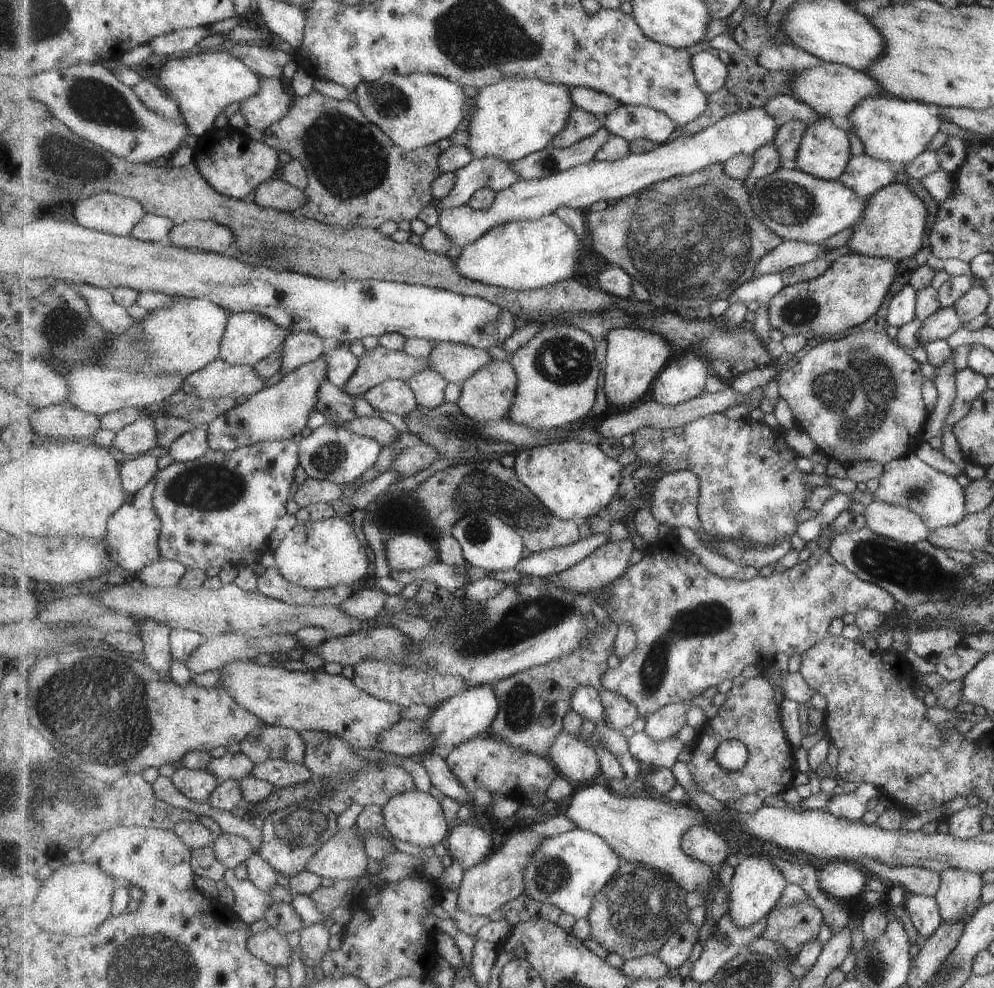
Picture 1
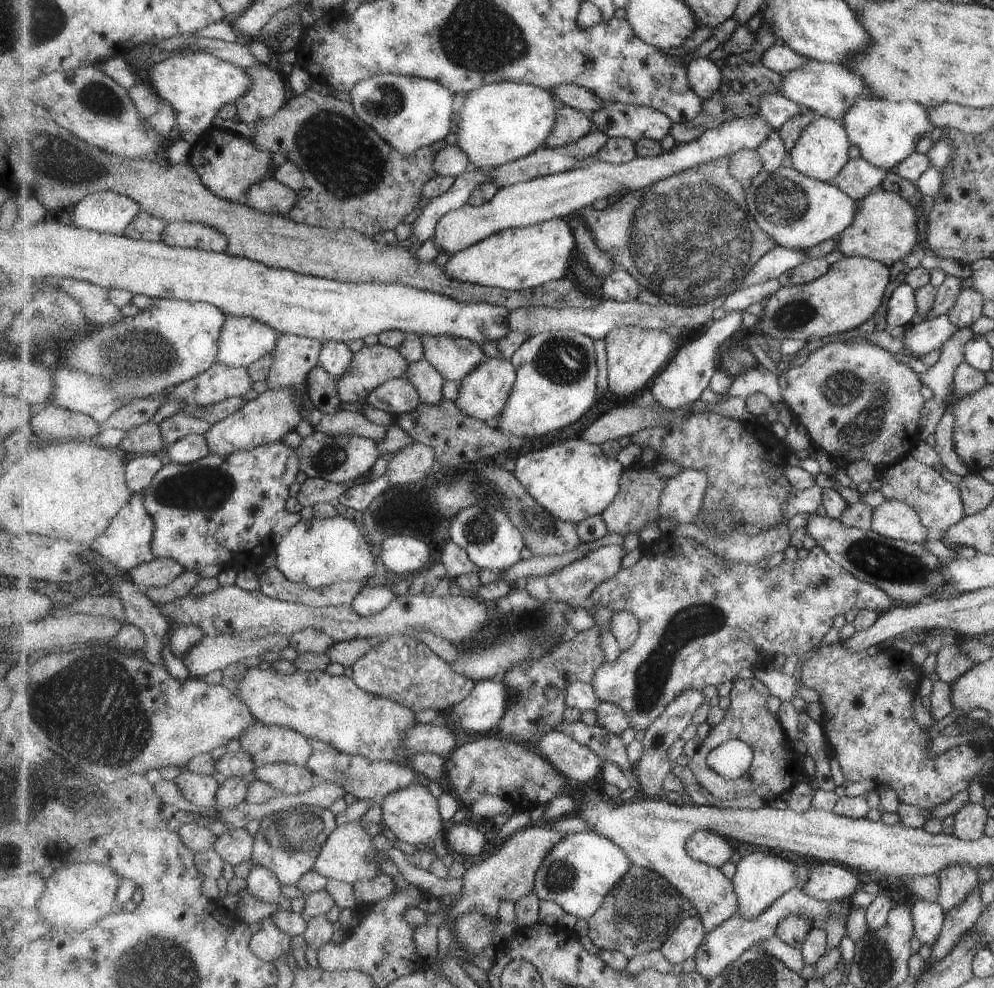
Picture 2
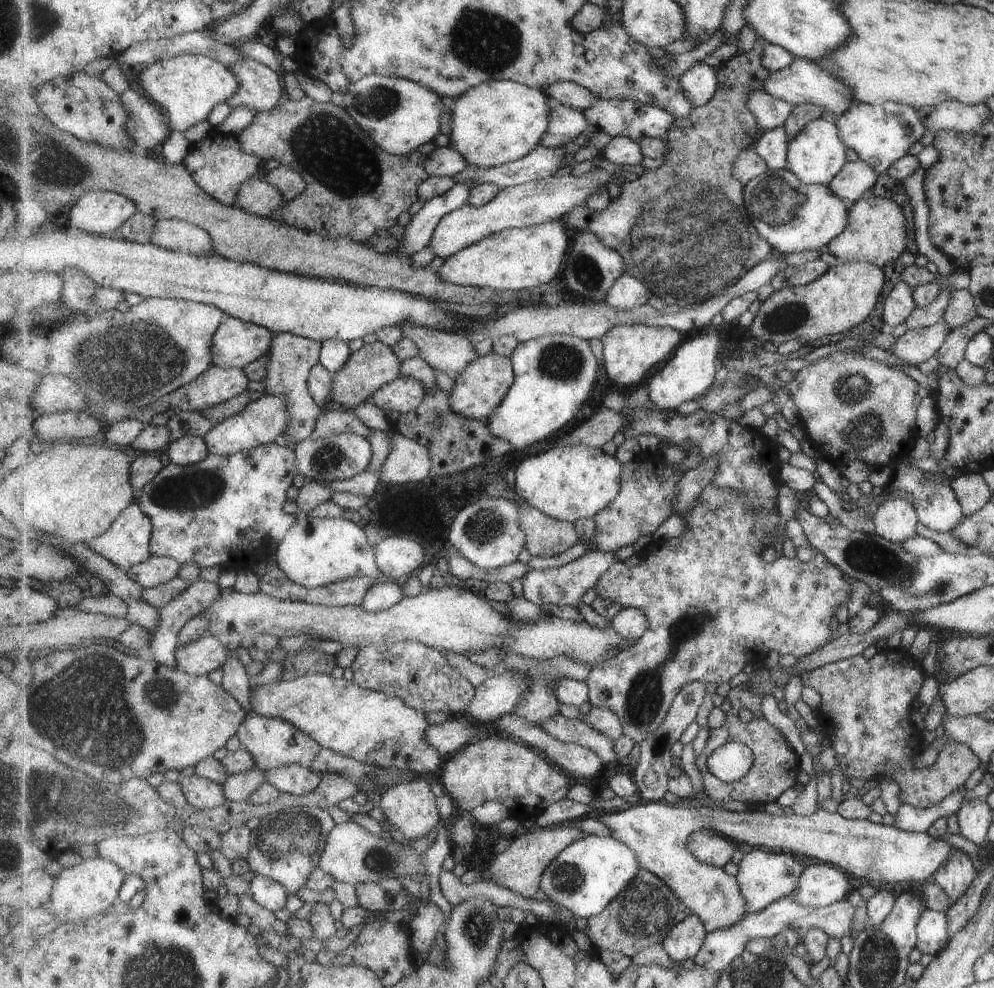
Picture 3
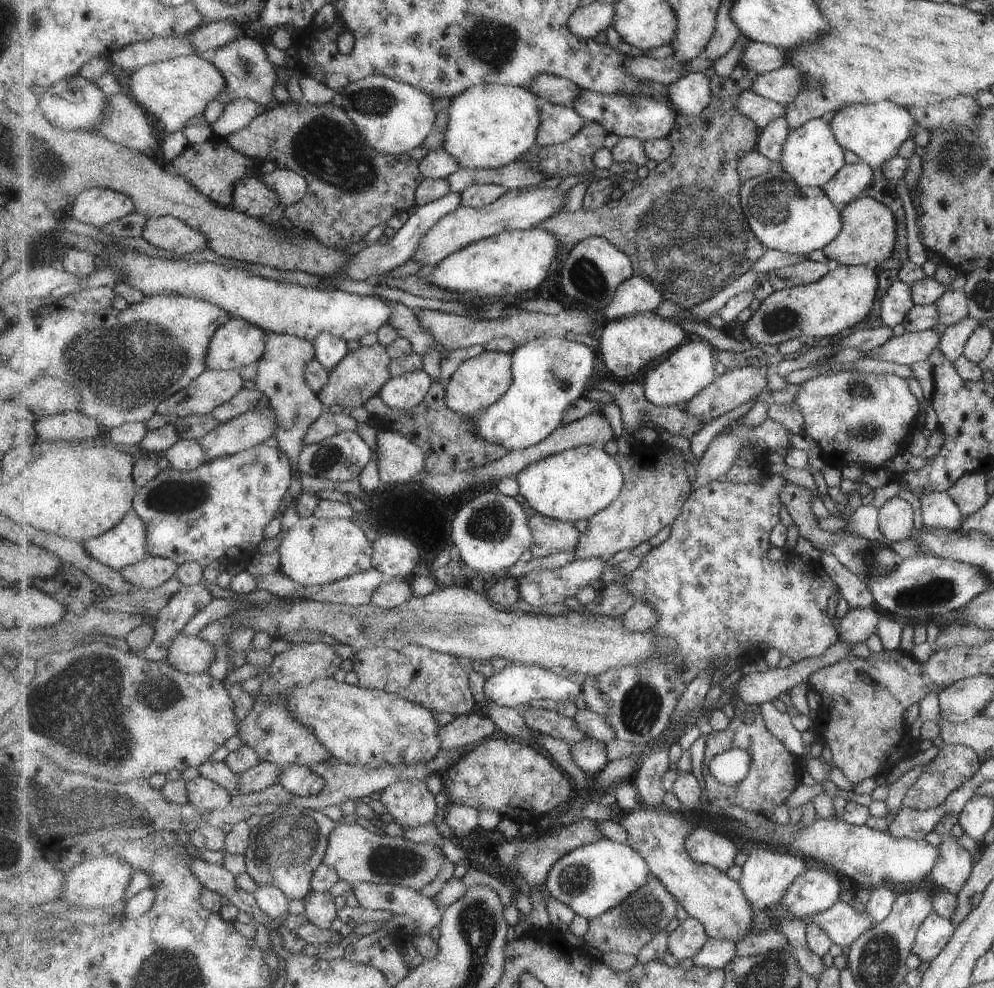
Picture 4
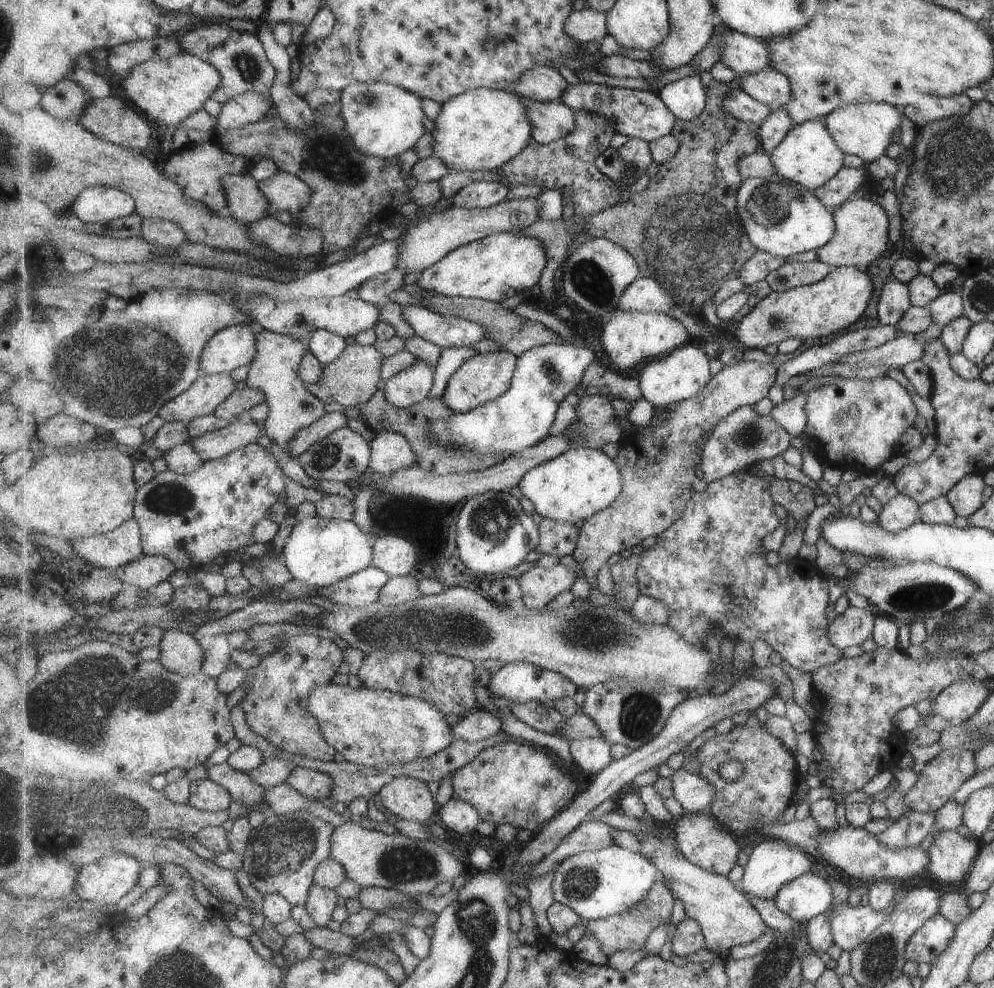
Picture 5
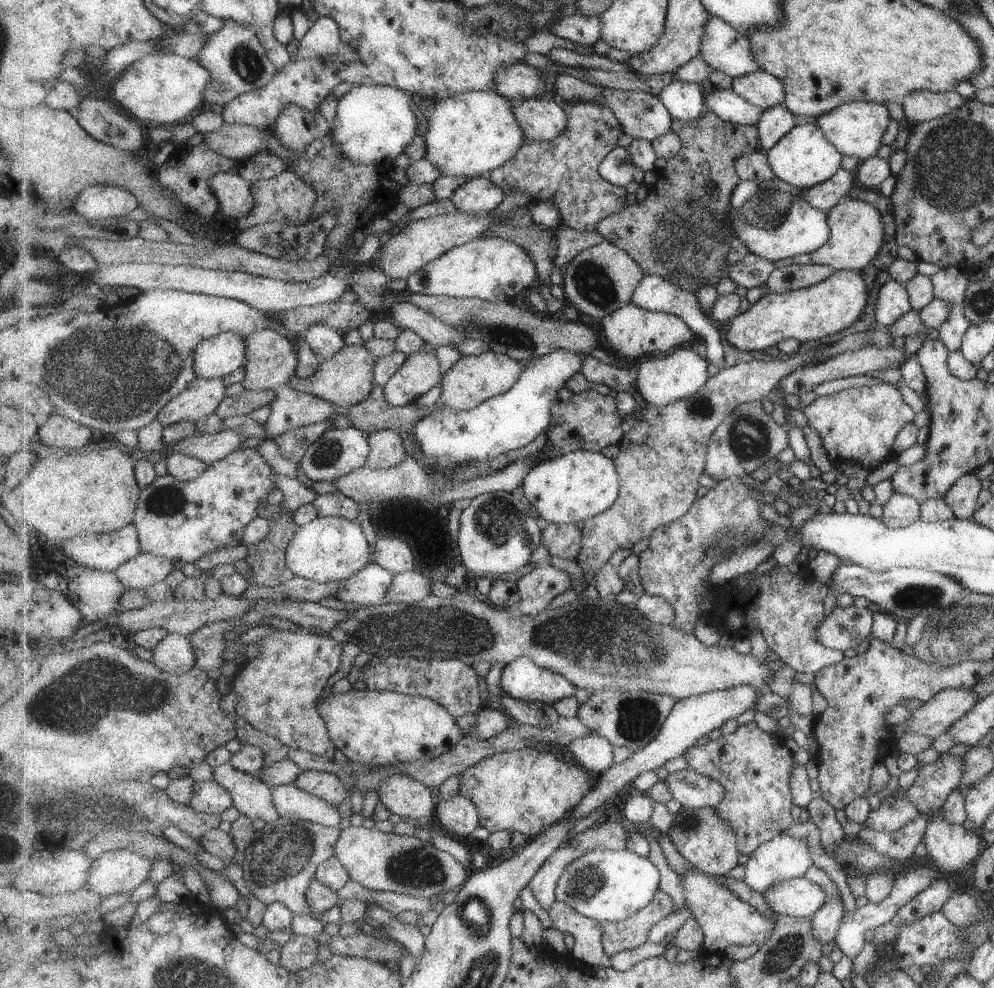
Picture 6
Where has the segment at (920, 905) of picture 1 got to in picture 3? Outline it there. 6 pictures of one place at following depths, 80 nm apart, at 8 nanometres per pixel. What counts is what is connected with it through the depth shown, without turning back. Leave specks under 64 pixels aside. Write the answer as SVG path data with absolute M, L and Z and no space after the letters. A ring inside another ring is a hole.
M922 908L915 925L915 947L922 953L935 956L945 948L948 942L948 922L942 912Z

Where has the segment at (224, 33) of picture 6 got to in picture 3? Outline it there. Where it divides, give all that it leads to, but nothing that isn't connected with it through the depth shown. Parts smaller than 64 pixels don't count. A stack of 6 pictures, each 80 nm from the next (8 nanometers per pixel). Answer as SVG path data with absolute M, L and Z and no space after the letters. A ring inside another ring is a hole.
M245 55L229 68L240 82L238 91L226 100L231 109L248 106L260 113L273 110L279 104L285 92L283 79L269 66Z

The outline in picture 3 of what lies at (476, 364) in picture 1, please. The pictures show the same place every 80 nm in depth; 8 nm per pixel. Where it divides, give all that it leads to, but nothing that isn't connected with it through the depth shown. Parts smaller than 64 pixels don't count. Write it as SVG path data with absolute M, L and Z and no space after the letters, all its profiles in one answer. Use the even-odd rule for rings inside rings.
M403 325L402 329L404 336L417 344L421 358L449 376L461 374L478 357L475 345L462 335L427 326Z

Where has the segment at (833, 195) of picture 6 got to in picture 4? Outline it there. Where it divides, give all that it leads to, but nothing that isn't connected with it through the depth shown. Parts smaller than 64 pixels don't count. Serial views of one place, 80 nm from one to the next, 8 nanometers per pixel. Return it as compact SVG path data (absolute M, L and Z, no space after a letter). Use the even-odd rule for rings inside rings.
M859 161L856 164L844 164L822 187L825 196L836 206L842 207L859 196L872 178L870 166Z

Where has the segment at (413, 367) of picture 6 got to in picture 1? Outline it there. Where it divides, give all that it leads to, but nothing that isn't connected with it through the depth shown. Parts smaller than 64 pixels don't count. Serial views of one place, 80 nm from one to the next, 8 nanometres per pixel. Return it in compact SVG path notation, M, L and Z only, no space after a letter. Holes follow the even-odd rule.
M389 379L378 384L363 396L373 409L403 416L415 412L418 408L416 392L409 382L401 379Z

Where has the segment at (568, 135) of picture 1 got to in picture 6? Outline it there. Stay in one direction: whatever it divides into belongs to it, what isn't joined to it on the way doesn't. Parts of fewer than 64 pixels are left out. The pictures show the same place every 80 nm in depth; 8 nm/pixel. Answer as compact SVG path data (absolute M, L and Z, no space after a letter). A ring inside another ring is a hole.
M528 98L513 106L517 121L527 139L550 141L558 137L569 122L569 115L559 99Z

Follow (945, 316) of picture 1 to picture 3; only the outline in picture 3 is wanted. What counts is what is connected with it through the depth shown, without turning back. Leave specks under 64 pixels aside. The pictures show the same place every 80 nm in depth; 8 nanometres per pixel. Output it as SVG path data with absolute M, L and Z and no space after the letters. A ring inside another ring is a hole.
M943 319L928 327L907 329L888 350L910 366L921 364L936 354L950 329Z

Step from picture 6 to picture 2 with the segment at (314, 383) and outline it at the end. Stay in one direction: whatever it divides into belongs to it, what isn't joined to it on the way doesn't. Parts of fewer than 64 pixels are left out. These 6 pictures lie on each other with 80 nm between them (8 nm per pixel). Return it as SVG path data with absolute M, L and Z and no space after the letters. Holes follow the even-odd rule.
M379 342L354 354L347 373L338 379L338 391L343 402L362 404L384 382L403 377L409 362L395 347Z

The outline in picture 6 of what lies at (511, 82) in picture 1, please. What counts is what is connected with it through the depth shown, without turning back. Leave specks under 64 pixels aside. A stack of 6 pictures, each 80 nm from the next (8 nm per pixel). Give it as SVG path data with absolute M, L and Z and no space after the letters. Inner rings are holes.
M465 91L437 102L427 115L426 159L441 170L442 176L453 175L469 178L485 176L489 171L510 161L527 139L514 113L514 104L511 99L495 91Z

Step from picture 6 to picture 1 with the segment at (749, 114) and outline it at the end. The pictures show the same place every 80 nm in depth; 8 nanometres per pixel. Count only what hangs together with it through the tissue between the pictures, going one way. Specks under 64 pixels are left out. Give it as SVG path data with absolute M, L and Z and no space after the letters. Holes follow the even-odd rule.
M781 94L778 97L770 98L764 107L771 117L775 117L779 126L794 120L811 124L820 118L812 106L793 96L793 94Z

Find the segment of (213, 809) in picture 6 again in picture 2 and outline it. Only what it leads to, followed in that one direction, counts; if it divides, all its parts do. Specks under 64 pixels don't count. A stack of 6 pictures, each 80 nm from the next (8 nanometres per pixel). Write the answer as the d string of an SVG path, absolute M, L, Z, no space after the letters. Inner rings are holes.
M183 769L174 781L194 805L207 809L218 805L219 782L211 775L200 775Z

